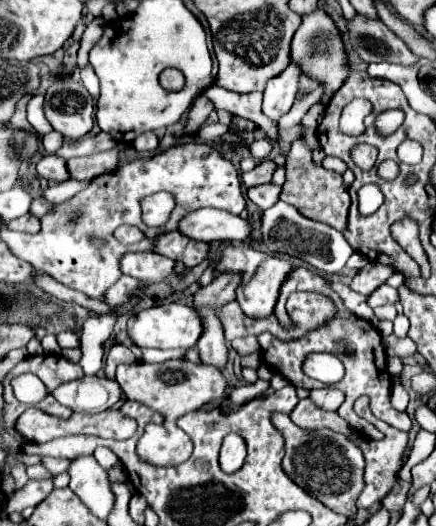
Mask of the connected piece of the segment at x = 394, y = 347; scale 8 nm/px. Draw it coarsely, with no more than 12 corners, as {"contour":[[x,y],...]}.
{"contour":[[396,335],[384,339],[390,357],[406,359],[416,353],[412,339],[398,339]]}

